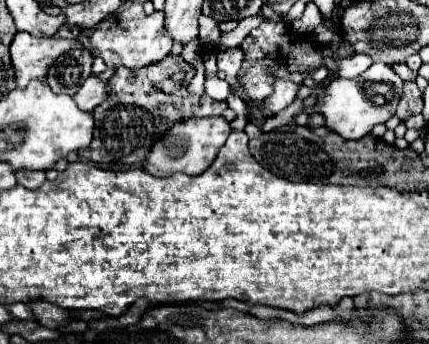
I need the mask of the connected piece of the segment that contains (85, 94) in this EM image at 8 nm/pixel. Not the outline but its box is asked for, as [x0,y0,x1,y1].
[73,76,107,110]

